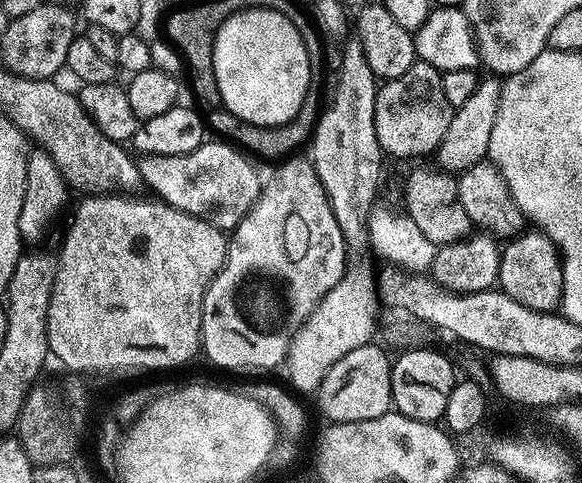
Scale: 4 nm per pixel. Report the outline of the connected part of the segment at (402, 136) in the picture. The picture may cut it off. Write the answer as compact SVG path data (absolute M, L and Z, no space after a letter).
M417 59L410 67L410 71L406 71L406 75L398 75L398 79L390 79L389 81L385 81L379 86L379 88L377 88L376 102L374 103L374 131L378 135L378 143L380 144L381 150L383 150L387 156L389 153L392 157L416 157L412 159L424 159L427 158L424 157L427 153L432 153L434 151L437 152L437 150L440 149L442 139L446 135L448 128L450 128L450 119L452 118L452 114L454 112L450 99L446 99L446 90L442 87L443 78L444 74L441 73L440 70L430 67L430 63Z

